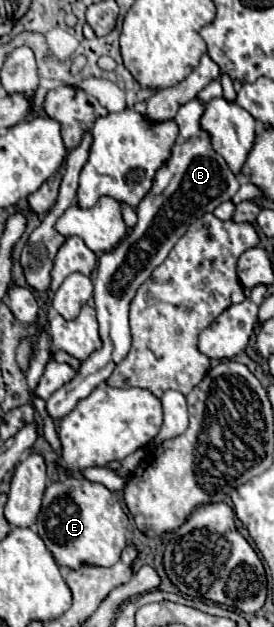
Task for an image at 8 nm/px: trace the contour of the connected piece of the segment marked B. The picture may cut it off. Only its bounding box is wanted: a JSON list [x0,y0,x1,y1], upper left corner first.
[47,99,239,419]

